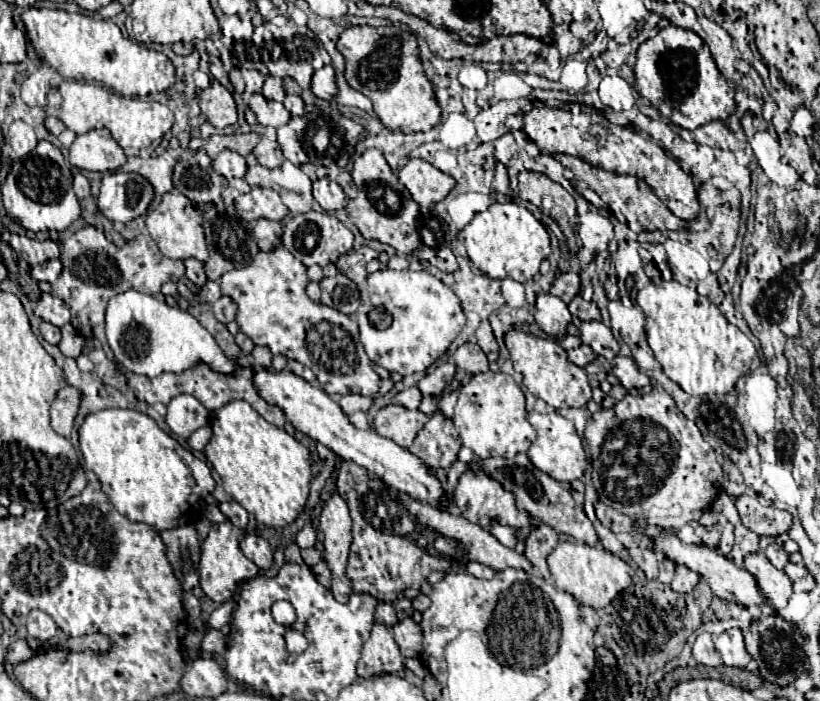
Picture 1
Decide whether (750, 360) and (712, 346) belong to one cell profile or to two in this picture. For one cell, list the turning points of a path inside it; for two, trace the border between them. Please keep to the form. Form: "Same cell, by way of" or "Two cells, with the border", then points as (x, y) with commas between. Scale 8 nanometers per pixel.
Same cell, by way of (740, 342), (732, 346)

